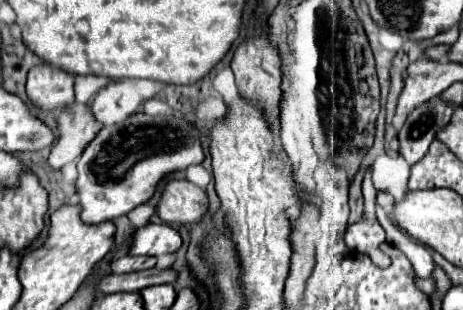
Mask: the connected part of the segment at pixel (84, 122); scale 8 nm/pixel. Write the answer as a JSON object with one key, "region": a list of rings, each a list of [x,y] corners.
{"region":[[[74,102],[68,106],[68,110],[62,110],[58,114],[58,130],[60,138],[54,142],[50,152],[50,166],[62,168],[70,162],[74,162],[82,150],[90,144],[90,140],[98,134],[100,122],[96,122],[92,110],[88,104]]]}

